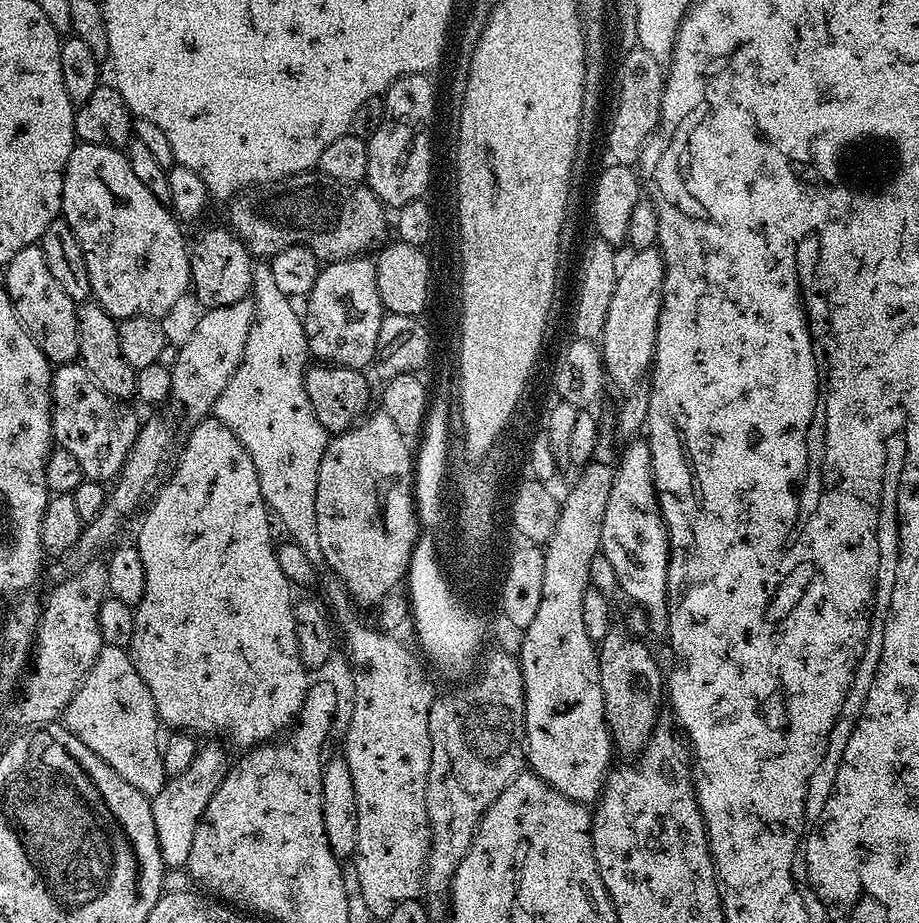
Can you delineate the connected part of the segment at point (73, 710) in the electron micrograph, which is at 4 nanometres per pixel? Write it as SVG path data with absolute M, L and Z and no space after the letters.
M101 648L94 666L68 703L62 723L86 742L102 762L118 770L134 790L149 798L162 790L166 777L162 766L160 716L156 713L154 698L150 698L150 690L146 690L146 682L142 682L138 670L134 670L131 655L125 649Z

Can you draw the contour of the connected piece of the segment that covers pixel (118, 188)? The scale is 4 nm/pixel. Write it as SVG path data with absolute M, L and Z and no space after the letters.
M77 143L70 154L68 165L64 171L62 218L68 223L70 230L74 230L74 238L78 238L78 242L82 246L82 254L86 254L86 270L90 273L90 286L92 287L92 294L96 303L102 305L117 322L126 318L134 318L135 316L164 318L164 315L183 298L184 291L189 291L192 283L190 258L188 257L190 244L189 241L184 241L185 229L180 221L172 215L169 205L165 201L158 199L150 190L146 190L143 182L134 175L134 170L130 170L128 157L121 149L111 148L110 146L98 146L97 144Z

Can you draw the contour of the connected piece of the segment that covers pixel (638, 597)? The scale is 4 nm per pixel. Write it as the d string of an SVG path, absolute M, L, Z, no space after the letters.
M632 438L622 448L618 463L615 465L614 482L610 486L610 499L606 501L606 514L602 517L602 538L600 551L614 566L614 574L618 574L620 592L628 595L638 607L648 622L648 632L651 635L668 635L668 558L670 545L668 543L668 527L664 525L664 516L660 512L660 503L656 497L656 479L652 477L652 455L647 439Z

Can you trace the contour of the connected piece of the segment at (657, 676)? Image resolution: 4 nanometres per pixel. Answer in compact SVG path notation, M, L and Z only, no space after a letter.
M613 623L606 638L598 641L602 702L608 731L612 734L615 751L624 758L635 758L648 745L648 739L658 727L660 703L666 700L666 676L660 664L639 636L628 633L623 623Z

